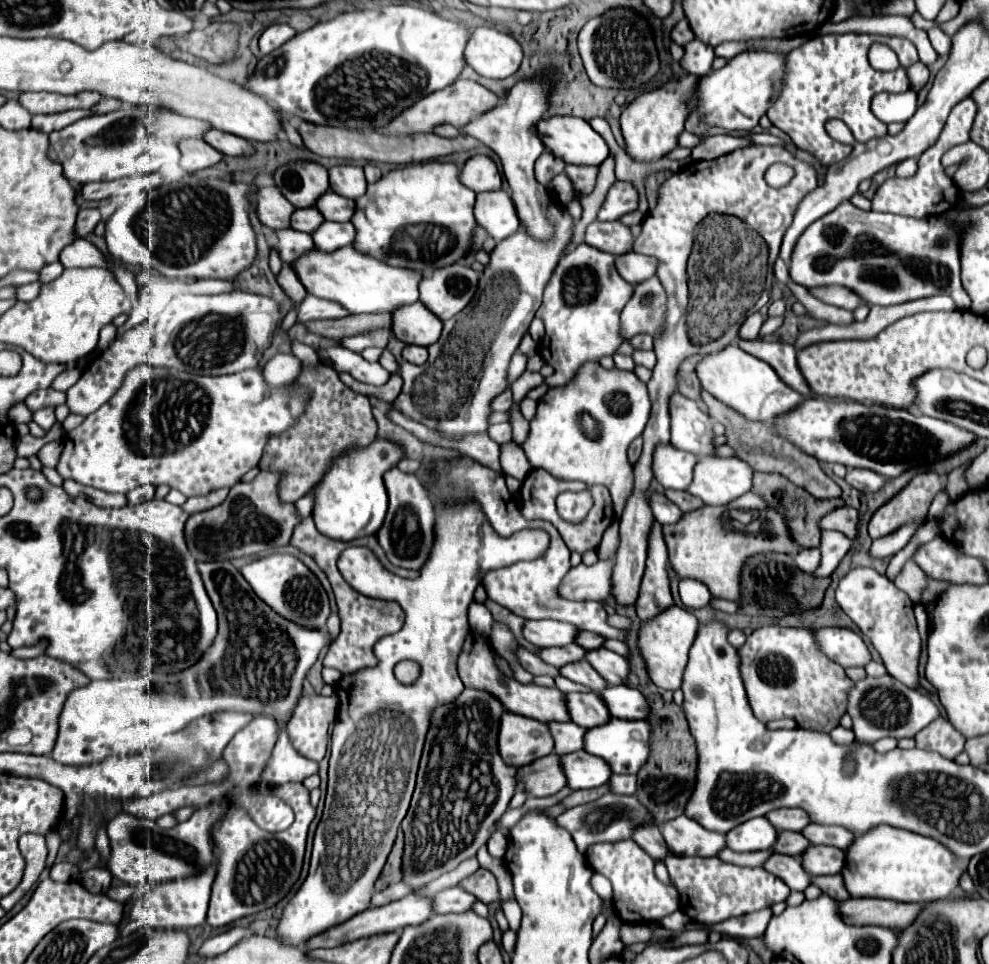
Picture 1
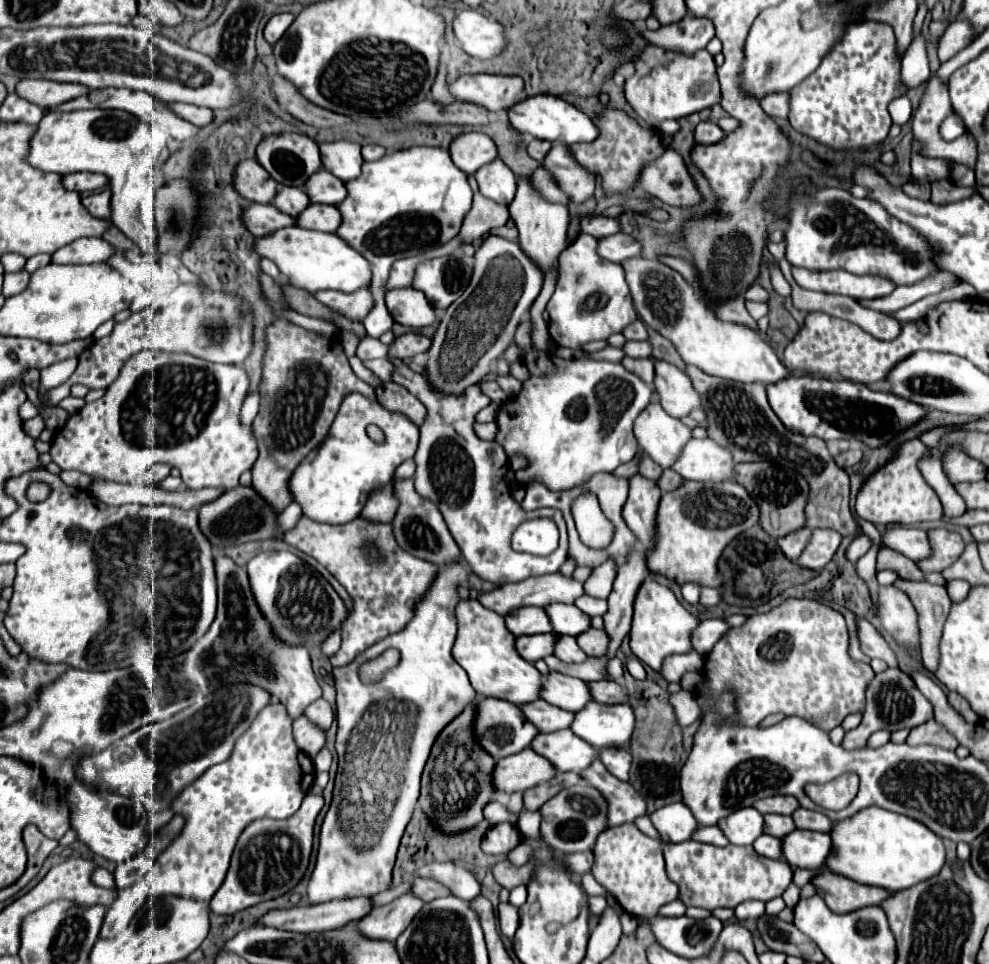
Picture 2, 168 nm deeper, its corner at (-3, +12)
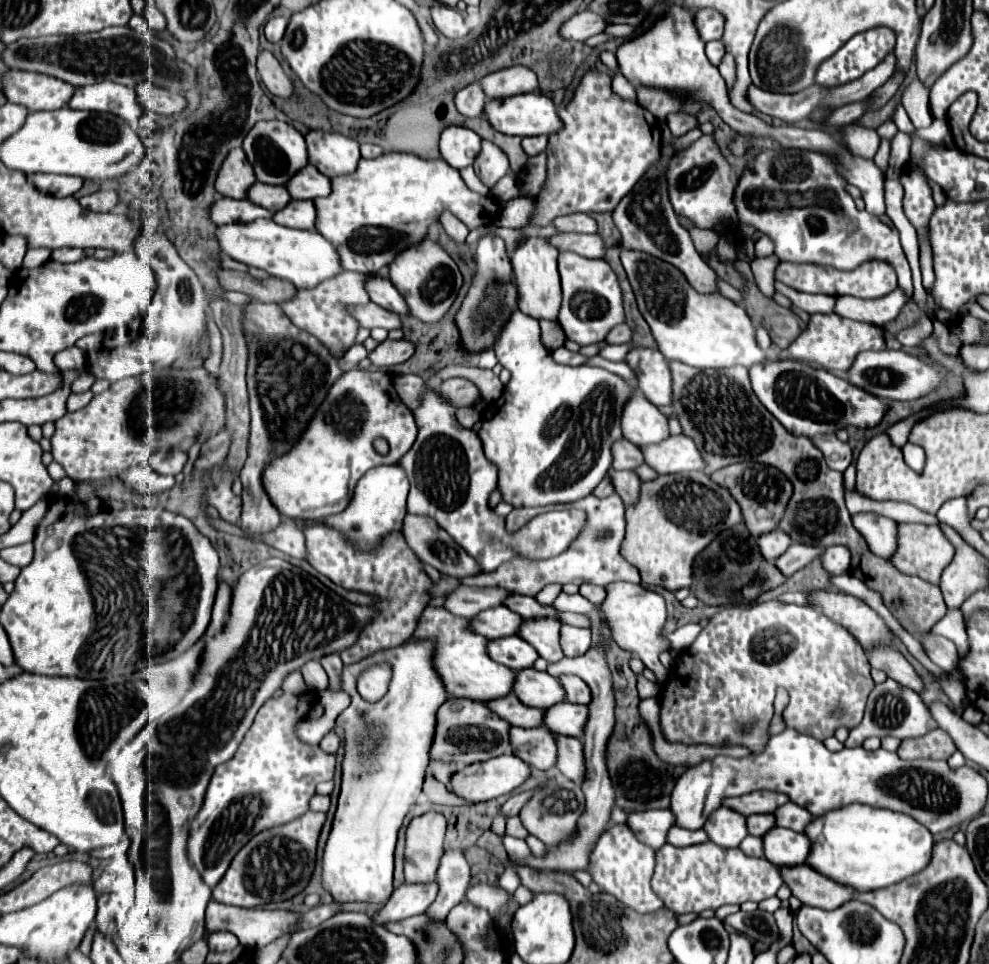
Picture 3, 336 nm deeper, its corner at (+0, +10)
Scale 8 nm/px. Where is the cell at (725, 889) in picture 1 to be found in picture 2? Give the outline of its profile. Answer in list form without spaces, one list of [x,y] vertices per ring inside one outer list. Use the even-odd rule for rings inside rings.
[[[703,842],[665,844],[665,864],[669,878],[679,886],[679,900],[685,906],[693,904],[705,910],[735,908],[745,900],[769,902],[781,896],[793,880],[793,870],[783,860],[769,860],[759,856],[753,846],[711,846]]]

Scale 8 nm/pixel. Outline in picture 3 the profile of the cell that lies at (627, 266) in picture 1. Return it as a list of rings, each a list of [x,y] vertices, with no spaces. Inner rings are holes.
[[[554,234],[550,238],[546,238],[546,242],[554,248],[558,248],[558,252],[576,252],[580,256],[586,258],[602,258],[604,256],[604,244],[602,238],[598,234]]]

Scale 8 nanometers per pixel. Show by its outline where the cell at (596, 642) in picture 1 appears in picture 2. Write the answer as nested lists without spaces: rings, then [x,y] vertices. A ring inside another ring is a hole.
[[[551,604],[545,606],[545,610],[549,612],[549,618],[553,620],[553,630],[557,634],[579,636],[591,628],[591,618],[585,612],[581,612],[577,606]]]

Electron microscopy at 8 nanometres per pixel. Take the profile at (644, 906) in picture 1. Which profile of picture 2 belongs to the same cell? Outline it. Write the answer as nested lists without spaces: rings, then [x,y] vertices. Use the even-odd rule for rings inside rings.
[[[621,824],[601,832],[593,854],[595,880],[603,884],[631,916],[655,916],[663,904],[679,898],[679,886],[673,884],[665,872],[661,842],[645,836],[635,824]]]

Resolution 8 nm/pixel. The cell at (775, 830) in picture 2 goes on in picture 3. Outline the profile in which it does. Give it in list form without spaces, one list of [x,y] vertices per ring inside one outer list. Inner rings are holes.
[[[752,814],[746,818],[746,828],[748,828],[748,834],[762,836],[766,834],[766,830],[774,828],[774,816],[772,814]]]

